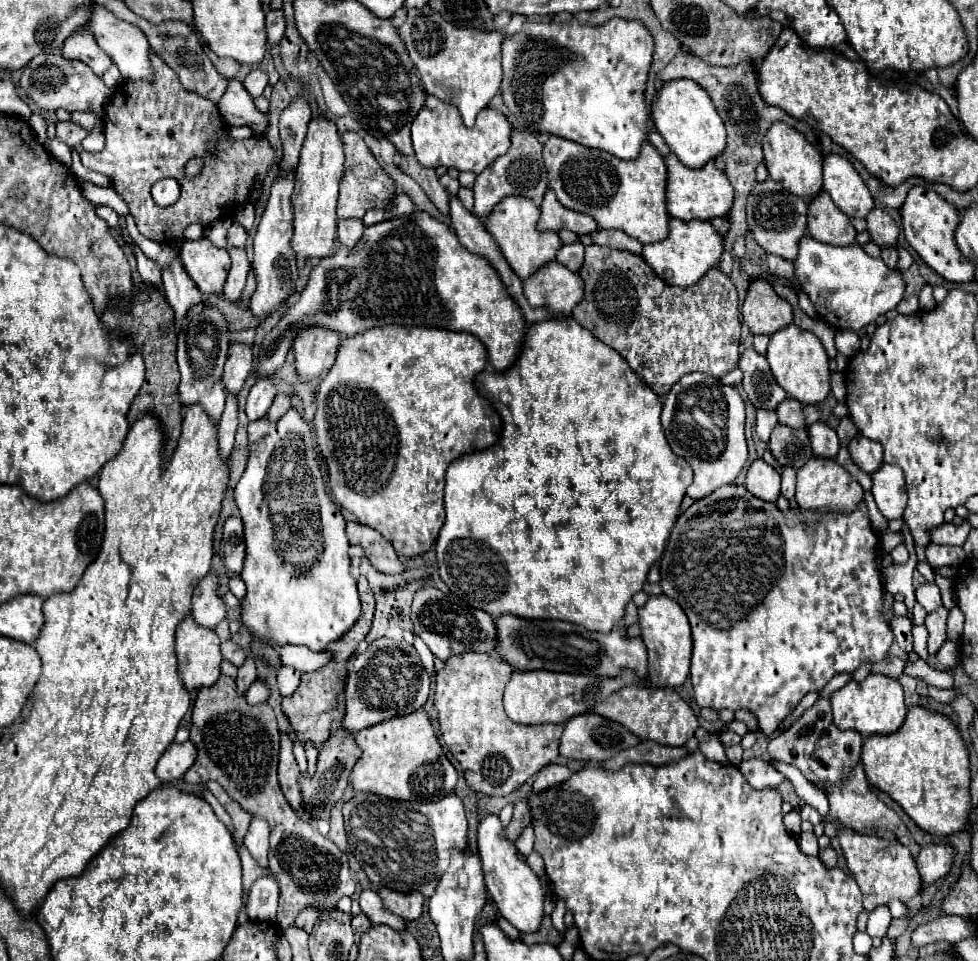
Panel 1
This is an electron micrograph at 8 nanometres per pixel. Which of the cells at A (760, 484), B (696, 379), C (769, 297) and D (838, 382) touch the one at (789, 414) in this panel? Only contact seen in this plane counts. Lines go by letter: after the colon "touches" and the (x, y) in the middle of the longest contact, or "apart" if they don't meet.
A: apart
B: apart
C: apart
D: apart

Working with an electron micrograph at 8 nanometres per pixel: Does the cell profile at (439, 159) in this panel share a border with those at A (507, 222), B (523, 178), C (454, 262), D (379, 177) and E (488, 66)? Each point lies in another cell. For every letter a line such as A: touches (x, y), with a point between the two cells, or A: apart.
A: apart
B: touches (501, 155)
C: apart
D: apart
E: touches (458, 110)

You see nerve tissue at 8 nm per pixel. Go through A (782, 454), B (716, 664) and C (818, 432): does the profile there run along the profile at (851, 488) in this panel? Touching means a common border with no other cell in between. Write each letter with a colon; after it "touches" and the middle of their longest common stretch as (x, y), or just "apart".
A: touches (805, 463)
B: touches (831, 511)
C: touches (824, 457)

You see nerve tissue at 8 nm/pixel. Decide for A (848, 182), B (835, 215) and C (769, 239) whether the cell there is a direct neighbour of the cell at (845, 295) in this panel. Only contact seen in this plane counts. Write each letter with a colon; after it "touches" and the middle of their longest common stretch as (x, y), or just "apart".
A: apart
B: touches (829, 243)
C: touches (798, 247)

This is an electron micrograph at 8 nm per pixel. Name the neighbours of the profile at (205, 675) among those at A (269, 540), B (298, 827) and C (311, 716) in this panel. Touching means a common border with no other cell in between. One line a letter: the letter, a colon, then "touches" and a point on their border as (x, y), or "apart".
A: apart
B: touches (210, 684)
C: apart

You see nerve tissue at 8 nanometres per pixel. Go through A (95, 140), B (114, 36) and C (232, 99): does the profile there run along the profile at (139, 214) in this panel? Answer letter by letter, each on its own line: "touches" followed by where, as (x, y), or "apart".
A: touches (104, 142)
B: touches (146, 80)
C: touches (220, 114)

